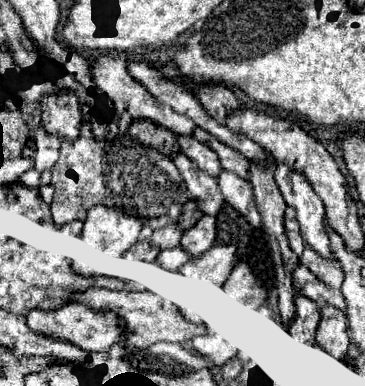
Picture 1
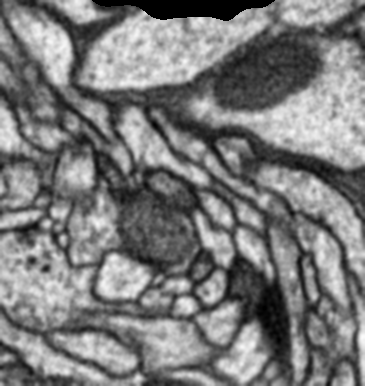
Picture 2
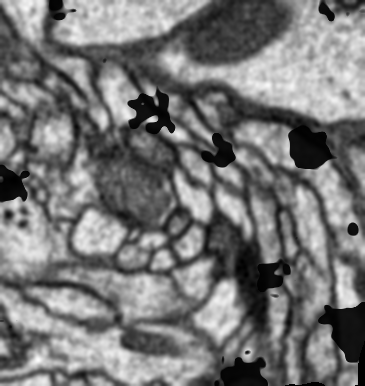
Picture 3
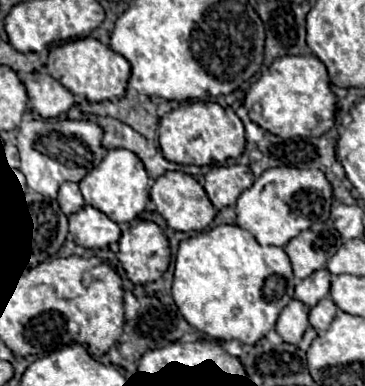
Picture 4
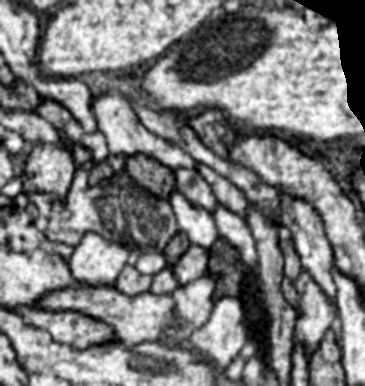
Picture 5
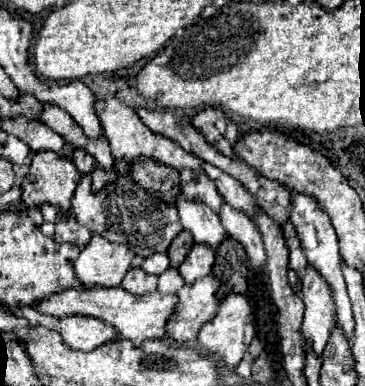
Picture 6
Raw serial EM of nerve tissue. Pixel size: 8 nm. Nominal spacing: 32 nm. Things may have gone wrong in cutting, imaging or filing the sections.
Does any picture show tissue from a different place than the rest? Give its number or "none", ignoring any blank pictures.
4

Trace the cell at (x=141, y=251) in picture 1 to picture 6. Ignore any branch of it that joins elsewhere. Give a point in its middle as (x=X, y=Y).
(x=136, y=282)

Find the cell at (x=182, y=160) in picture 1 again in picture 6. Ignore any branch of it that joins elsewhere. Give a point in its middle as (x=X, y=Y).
(x=204, y=223)

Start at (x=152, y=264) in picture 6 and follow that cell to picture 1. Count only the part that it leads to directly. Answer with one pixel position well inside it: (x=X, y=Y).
(x=168, y=237)

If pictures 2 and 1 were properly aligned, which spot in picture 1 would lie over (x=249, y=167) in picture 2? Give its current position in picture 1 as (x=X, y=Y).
(x=234, y=118)

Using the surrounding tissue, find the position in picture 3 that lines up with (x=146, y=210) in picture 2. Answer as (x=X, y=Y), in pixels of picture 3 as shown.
(x=123, y=164)

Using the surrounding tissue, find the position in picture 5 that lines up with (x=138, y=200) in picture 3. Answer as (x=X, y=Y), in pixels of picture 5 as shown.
(x=137, y=222)

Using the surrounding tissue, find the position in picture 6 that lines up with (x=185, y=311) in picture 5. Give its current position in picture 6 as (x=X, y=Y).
(x=194, y=308)

